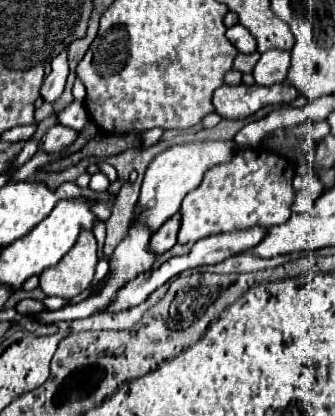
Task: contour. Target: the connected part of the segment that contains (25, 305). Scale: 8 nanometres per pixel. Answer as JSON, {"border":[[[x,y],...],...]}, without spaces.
{"border":[[[24,299],[16,305],[16,311],[22,313],[22,315],[28,315],[28,313],[40,313],[40,311],[48,311],[46,305],[42,301],[34,301],[34,299]]]}

